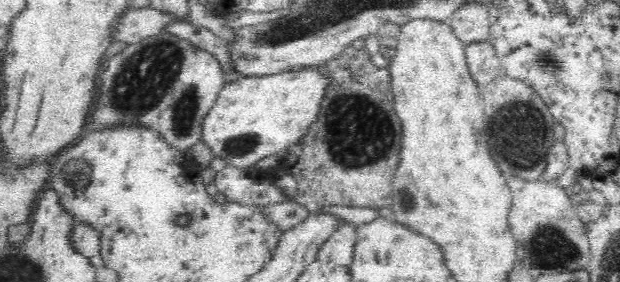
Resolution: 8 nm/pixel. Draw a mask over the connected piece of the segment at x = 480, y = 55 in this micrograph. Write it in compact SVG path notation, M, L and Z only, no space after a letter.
M487 40L472 43L464 48L469 75L479 88L487 86L495 78L495 75L502 73L495 51Z

